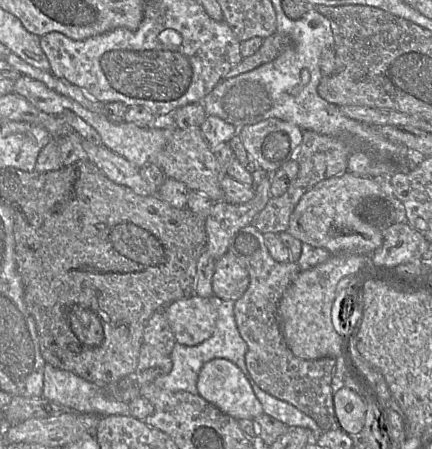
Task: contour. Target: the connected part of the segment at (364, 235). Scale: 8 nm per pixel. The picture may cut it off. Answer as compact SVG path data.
M351 172L334 176L314 185L306 192L290 215L287 232L302 243L321 247L330 254L359 254L369 257L383 242L383 230L389 225L407 222L405 207L392 195L392 186L386 176L359 176Z

